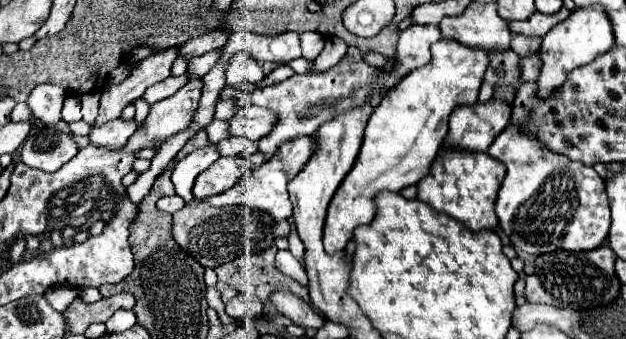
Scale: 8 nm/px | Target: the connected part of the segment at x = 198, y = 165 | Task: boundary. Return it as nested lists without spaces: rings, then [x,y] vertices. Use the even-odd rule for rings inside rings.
[[[208,145],[208,147],[202,147],[202,149],[196,149],[194,153],[190,153],[188,157],[180,159],[174,173],[172,173],[172,183],[176,187],[176,193],[186,201],[190,203],[194,199],[192,195],[192,185],[194,185],[194,179],[204,171],[208,169],[216,159],[220,157],[220,153],[216,151],[214,145]]]

